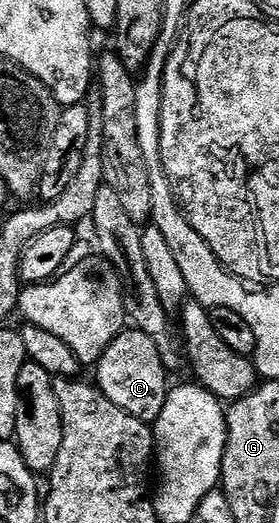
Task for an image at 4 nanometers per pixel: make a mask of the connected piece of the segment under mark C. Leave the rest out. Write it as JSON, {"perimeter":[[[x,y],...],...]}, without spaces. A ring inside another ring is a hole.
{"perimeter":[[[130,327],[115,339],[96,363],[98,389],[108,400],[116,403],[128,415],[147,423],[154,423],[164,407],[168,384],[168,370],[160,359],[156,343],[144,331]]]}

